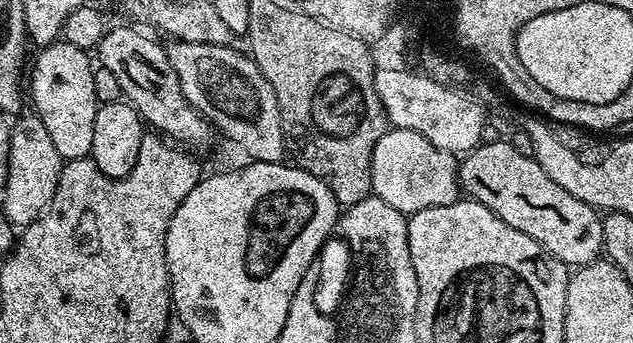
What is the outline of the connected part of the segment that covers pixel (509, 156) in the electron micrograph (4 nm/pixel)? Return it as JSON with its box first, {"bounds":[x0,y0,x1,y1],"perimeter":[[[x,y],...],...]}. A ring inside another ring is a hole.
{"bounds":[459,141,603,269],"perimeter":[[[509,141],[484,143],[466,152],[459,163],[459,185],[470,198],[493,209],[505,225],[521,229],[553,257],[578,269],[600,258],[603,248],[603,220],[594,207],[565,193],[530,155],[517,153]]]}

